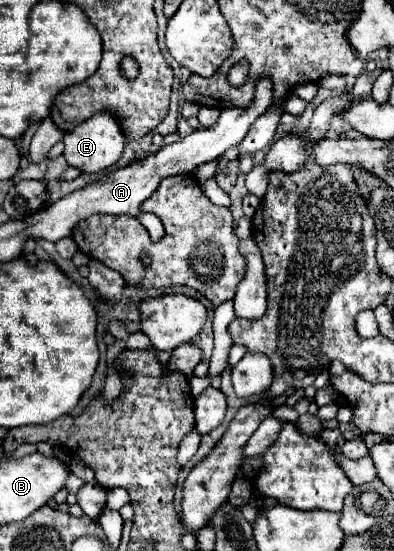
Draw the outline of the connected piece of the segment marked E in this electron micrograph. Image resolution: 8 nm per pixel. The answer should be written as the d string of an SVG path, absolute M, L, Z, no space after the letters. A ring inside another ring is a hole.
M100 112L100 114L92 116L90 120L82 122L80 126L76 126L72 132L66 132L62 142L64 142L66 162L84 174L94 174L94 172L102 172L102 170L110 168L112 164L116 164L120 160L126 140L124 140L124 134L122 134L122 128L120 128L116 116L108 114L108 112Z

